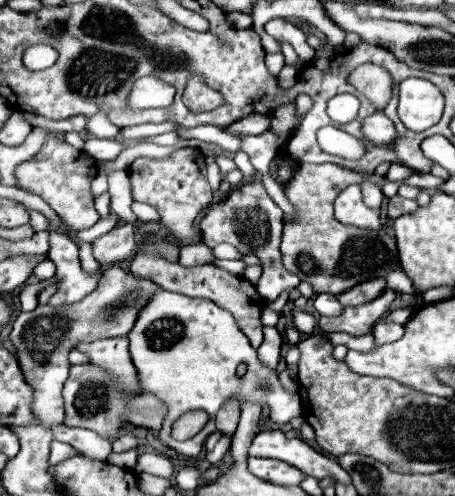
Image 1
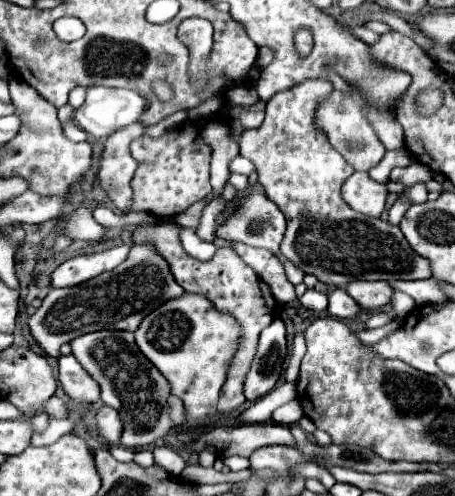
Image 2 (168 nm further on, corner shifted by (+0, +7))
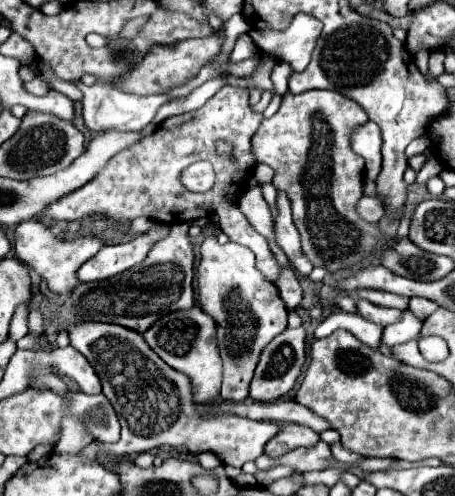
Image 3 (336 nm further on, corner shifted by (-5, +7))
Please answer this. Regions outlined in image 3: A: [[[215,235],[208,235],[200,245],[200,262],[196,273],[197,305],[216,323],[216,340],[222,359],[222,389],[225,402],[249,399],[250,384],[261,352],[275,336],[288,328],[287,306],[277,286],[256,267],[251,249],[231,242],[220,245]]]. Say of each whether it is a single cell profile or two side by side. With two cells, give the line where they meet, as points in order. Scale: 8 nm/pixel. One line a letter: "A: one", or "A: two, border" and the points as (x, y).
A: one

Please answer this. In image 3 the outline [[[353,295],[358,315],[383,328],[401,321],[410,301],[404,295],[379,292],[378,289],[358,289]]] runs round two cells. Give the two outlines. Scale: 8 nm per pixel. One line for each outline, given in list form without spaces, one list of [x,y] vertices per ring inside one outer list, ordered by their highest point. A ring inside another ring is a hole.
[[[358,289],[353,294],[358,299],[367,300],[375,305],[382,307],[399,309],[400,311],[407,310],[409,298],[404,295],[396,295],[388,292],[379,292],[378,289]]]
[[[356,298],[356,306],[358,315],[383,328],[401,321],[403,315],[403,311],[399,309],[382,307],[358,298]]]

